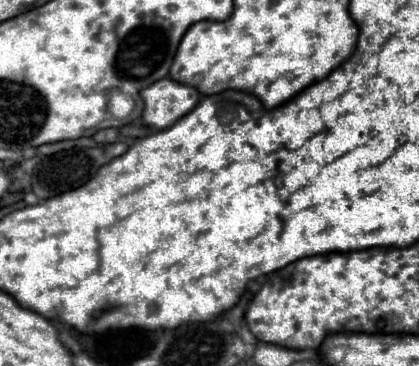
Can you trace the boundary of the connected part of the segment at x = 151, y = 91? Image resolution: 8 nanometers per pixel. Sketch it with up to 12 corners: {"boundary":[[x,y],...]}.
{"boundary":[[162,78],[140,92],[144,124],[172,126],[202,98],[196,88]]}

